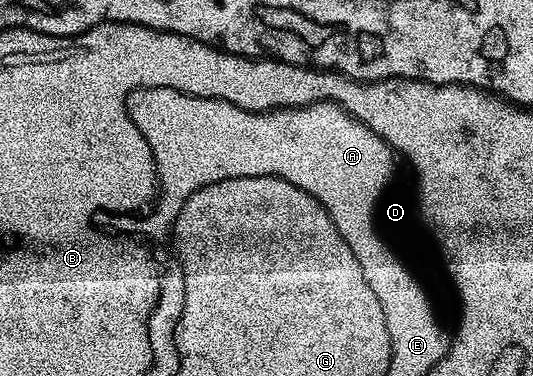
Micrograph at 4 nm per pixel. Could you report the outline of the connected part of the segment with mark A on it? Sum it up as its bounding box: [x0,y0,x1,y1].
[126,88,441,326]

